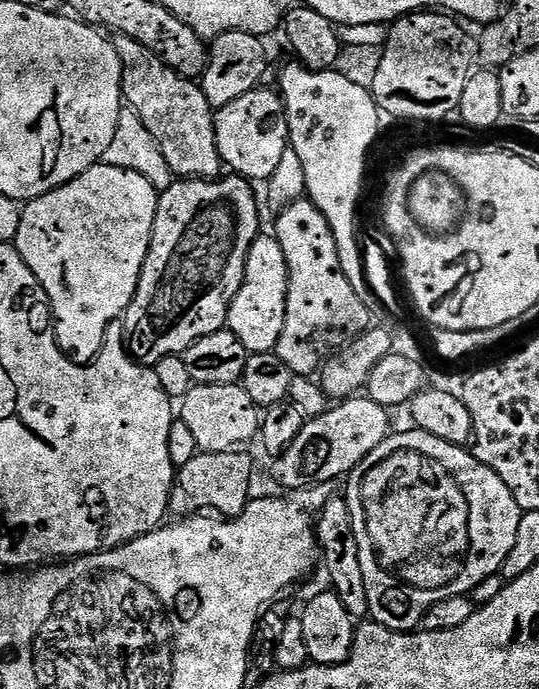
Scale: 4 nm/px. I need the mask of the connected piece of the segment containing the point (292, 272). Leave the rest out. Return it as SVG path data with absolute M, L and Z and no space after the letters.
M301 198L289 204L275 217L274 235L282 246L282 254L286 254L288 267L288 301L286 302L286 322L282 326L282 334L275 346L275 354L290 366L293 377L312 378L324 367L324 361L335 356L341 348L345 348L353 340L357 340L370 327L370 313L354 294L354 286L346 278L342 270L342 262L338 258L338 246L334 242L334 234L330 230L330 222L314 206L312 201Z

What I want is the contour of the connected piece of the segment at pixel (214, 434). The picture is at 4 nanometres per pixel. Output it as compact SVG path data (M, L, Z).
M243 383L238 384L193 384L191 390L179 401L178 416L190 426L190 430L197 440L200 452L231 452L244 446L247 440L257 439L260 422L262 419L261 409L246 394Z

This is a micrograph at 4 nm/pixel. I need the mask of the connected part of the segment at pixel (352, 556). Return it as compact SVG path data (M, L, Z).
M337 494L322 506L315 517L316 542L322 557L322 568L328 571L331 591L342 598L342 606L352 616L353 621L364 622L369 619L370 602L366 598L366 578L362 575L362 558L358 558L358 538L354 538L354 518L350 518L350 506L343 495Z

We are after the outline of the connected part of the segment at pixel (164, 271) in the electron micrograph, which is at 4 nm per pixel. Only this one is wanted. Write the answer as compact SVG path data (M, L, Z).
M224 174L215 180L180 178L159 193L148 257L134 298L122 317L126 347L137 364L154 366L162 358L181 355L206 334L225 331L230 306L244 281L250 246L262 232L260 208L252 188L243 176Z

